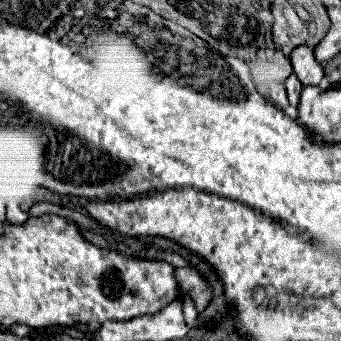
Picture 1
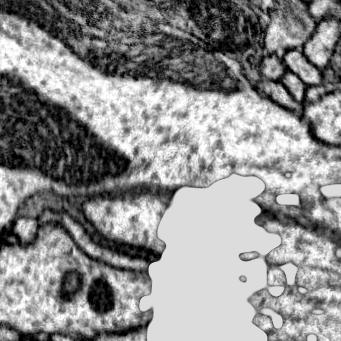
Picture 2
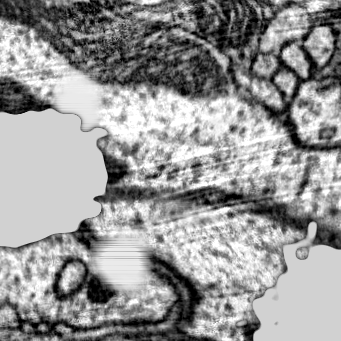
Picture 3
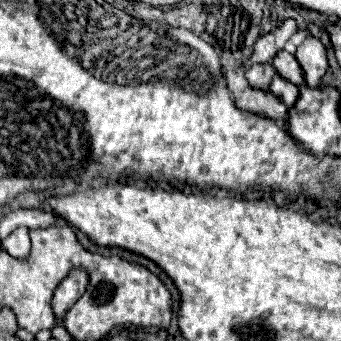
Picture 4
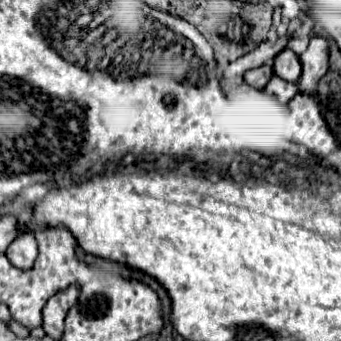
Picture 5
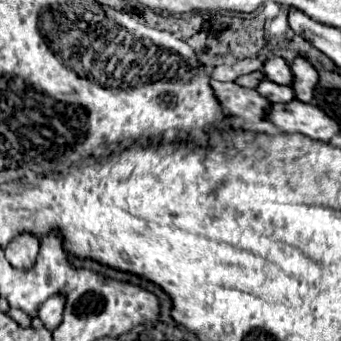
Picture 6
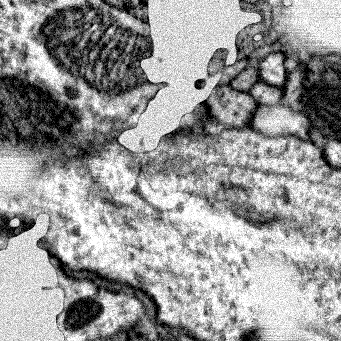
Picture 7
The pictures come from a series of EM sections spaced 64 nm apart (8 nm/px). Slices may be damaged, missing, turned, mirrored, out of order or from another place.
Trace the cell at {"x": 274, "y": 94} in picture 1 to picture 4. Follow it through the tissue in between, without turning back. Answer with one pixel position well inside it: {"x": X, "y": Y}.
{"x": 263, "y": 104}

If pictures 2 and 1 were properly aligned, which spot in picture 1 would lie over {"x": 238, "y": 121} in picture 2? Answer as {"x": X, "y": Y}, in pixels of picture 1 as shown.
{"x": 241, "y": 130}

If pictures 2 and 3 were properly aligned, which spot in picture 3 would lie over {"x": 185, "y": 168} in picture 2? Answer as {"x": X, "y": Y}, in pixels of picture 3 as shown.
{"x": 183, "y": 177}

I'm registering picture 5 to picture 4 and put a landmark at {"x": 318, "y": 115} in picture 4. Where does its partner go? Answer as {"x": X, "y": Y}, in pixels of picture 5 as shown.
{"x": 311, "y": 114}

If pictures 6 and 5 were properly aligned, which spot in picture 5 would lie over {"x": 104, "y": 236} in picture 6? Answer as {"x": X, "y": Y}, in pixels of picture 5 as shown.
{"x": 108, "y": 240}

